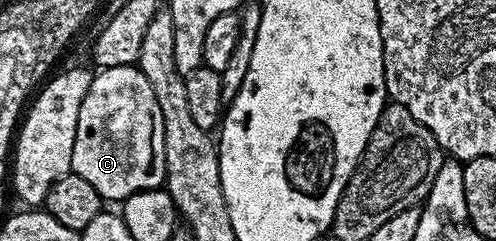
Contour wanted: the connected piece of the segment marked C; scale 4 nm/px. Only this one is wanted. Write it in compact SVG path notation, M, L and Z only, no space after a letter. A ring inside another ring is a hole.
M138 66L105 68L92 75L89 94L85 94L81 114L77 114L71 171L85 178L85 182L89 182L89 186L107 202L122 202L138 192L164 187L167 179L165 122L161 118L161 106L157 106L157 98L153 98L153 86Z

